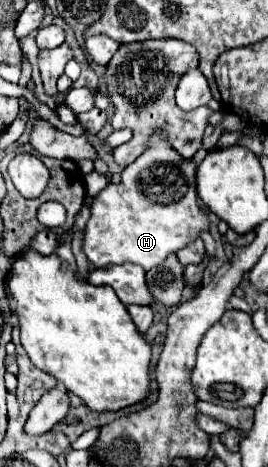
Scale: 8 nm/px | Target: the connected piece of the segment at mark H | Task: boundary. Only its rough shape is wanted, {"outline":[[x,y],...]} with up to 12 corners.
{"outline":[[162,135],[90,207],[90,269],[200,237],[196,165]]}

